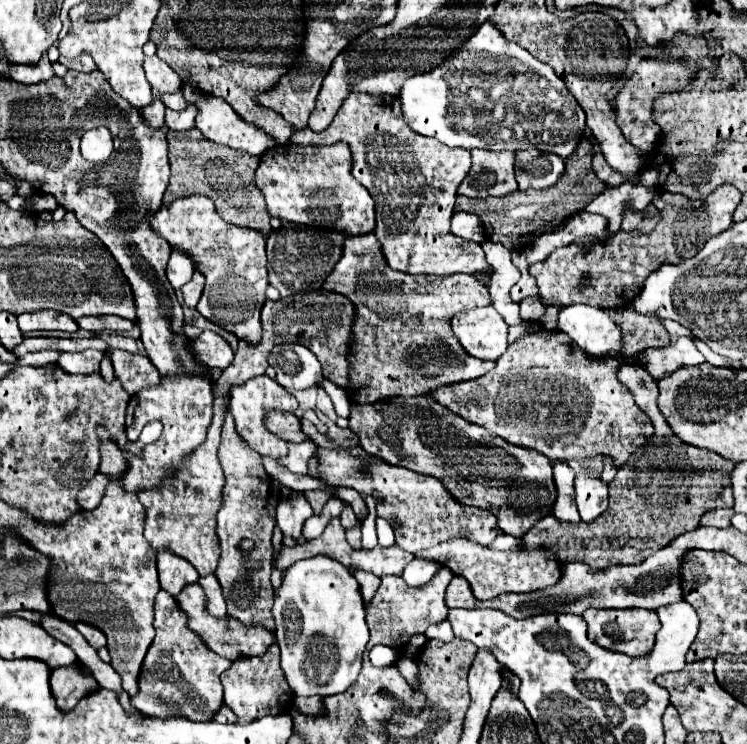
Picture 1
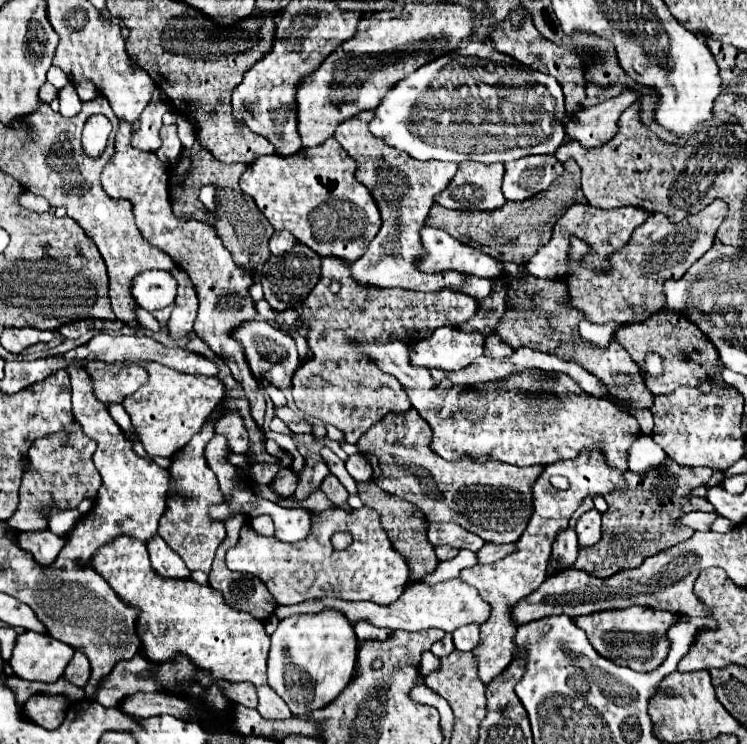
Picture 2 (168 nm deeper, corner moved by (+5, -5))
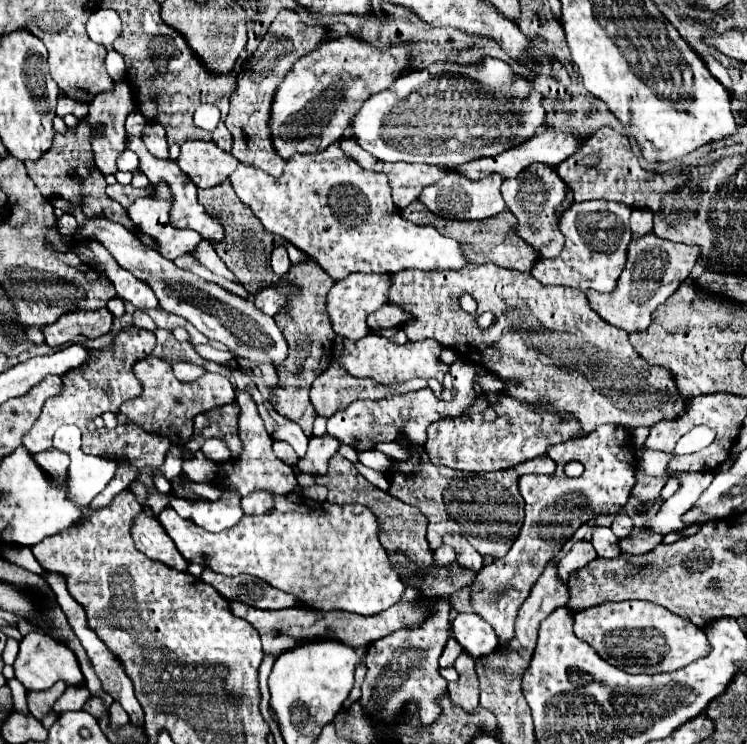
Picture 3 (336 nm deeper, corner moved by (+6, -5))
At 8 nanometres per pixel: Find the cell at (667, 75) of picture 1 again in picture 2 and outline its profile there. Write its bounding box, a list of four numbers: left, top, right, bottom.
[565,89,637,149]

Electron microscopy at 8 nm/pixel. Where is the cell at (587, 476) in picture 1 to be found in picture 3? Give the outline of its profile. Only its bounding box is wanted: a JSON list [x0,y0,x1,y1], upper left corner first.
[558,541,596,583]

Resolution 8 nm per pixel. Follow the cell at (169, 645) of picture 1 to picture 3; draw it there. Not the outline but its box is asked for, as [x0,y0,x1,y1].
[54,685,92,713]

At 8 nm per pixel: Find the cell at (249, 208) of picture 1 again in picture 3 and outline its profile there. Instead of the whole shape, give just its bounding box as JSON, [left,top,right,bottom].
[198,181,278,293]

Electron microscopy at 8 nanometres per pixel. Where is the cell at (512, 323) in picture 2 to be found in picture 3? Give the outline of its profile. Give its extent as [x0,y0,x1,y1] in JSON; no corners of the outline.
[388,263,686,433]

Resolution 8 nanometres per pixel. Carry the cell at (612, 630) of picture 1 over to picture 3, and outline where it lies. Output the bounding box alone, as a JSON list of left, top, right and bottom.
[574,601,710,673]

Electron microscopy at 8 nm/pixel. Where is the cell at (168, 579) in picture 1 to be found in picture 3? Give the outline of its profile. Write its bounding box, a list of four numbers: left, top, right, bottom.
[132,513,188,571]

